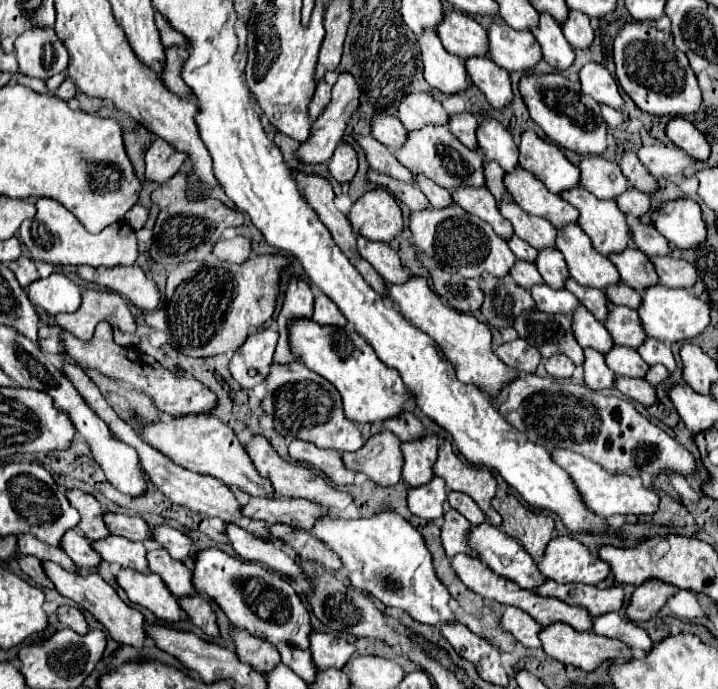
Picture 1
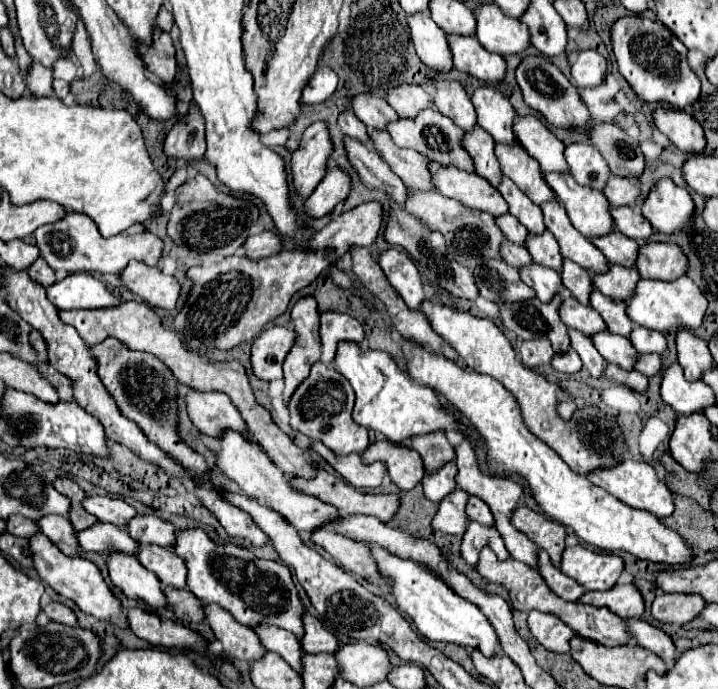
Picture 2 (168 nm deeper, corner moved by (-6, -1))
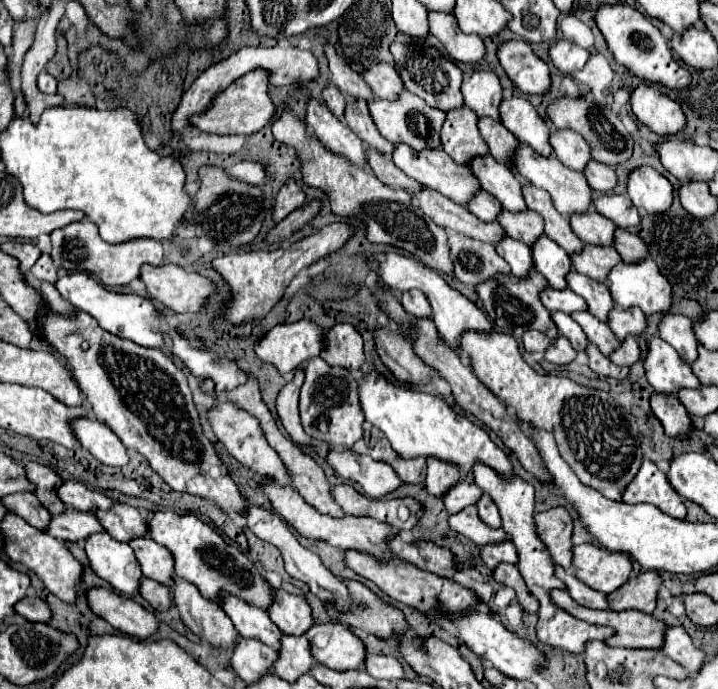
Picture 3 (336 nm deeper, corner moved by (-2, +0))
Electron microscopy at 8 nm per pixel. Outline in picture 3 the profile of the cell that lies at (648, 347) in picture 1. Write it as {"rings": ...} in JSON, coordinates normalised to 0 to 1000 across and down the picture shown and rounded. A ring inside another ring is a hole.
{"rings":[[[852,448],[847,472],[855,480],[855,486],[864,495],[869,495],[869,489],[875,486],[889,489],[891,483],[897,483],[900,460],[897,454],[891,454],[891,448]]]}

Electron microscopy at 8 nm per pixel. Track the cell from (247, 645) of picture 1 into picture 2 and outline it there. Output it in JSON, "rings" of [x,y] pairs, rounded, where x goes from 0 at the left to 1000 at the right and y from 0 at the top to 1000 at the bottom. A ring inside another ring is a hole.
{"rings":[[[284,877],[284,894],[298,917],[298,923],[309,932],[312,946],[320,955],[331,958],[359,958],[368,949],[368,938],[362,935],[359,923],[351,911],[331,906],[323,891],[301,877]]]}

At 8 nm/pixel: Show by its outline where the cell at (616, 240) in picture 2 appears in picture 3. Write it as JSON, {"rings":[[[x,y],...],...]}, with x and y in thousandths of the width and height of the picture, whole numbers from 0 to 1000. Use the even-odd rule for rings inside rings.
{"rings":[[[827,303],[816,312],[794,315],[797,335],[816,353],[816,356],[841,356],[855,358],[855,335],[858,327],[844,315],[836,315]]]}

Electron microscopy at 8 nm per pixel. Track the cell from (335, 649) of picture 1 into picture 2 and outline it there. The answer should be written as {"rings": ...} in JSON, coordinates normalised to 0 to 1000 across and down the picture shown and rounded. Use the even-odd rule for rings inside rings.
{"rings":[[[423,888],[421,909],[423,909],[423,923],[418,926],[418,938],[423,946],[432,946],[432,949],[460,946],[460,949],[465,949],[471,943],[474,932],[446,906],[443,897]]]}

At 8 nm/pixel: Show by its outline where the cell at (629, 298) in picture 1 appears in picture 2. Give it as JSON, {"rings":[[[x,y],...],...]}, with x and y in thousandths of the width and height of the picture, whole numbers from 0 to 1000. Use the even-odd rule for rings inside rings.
{"rings":[[[850,383],[841,398],[825,398],[827,418],[833,418],[838,427],[850,433],[864,433],[864,435],[877,433],[889,406],[891,401],[886,389],[872,389],[858,383]]]}

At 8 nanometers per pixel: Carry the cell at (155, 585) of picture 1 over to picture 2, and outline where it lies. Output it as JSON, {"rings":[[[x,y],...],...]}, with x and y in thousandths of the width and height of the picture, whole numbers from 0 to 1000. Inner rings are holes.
{"rings":[[[153,798],[148,810],[148,821],[156,848],[167,853],[178,868],[198,874],[203,880],[231,877],[223,842],[209,827],[201,827],[201,821],[195,821],[187,804]]]}

